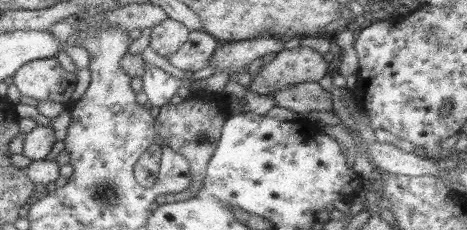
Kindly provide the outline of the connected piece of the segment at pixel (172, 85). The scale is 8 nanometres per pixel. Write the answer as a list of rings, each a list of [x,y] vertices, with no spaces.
[[[144,61],[143,65],[142,81],[144,81],[144,88],[142,91],[147,94],[148,101],[154,106],[153,111],[155,112],[162,105],[168,104],[172,96],[178,94],[180,87],[188,84],[187,78],[175,78],[147,61]]]

